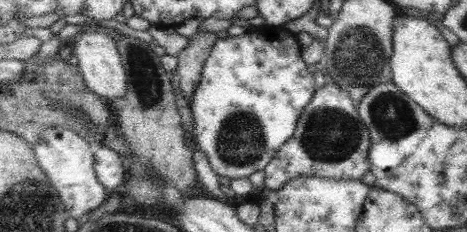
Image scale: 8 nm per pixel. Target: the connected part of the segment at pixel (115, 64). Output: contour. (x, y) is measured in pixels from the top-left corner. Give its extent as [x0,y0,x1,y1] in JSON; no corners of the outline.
[71,31,128,101]

